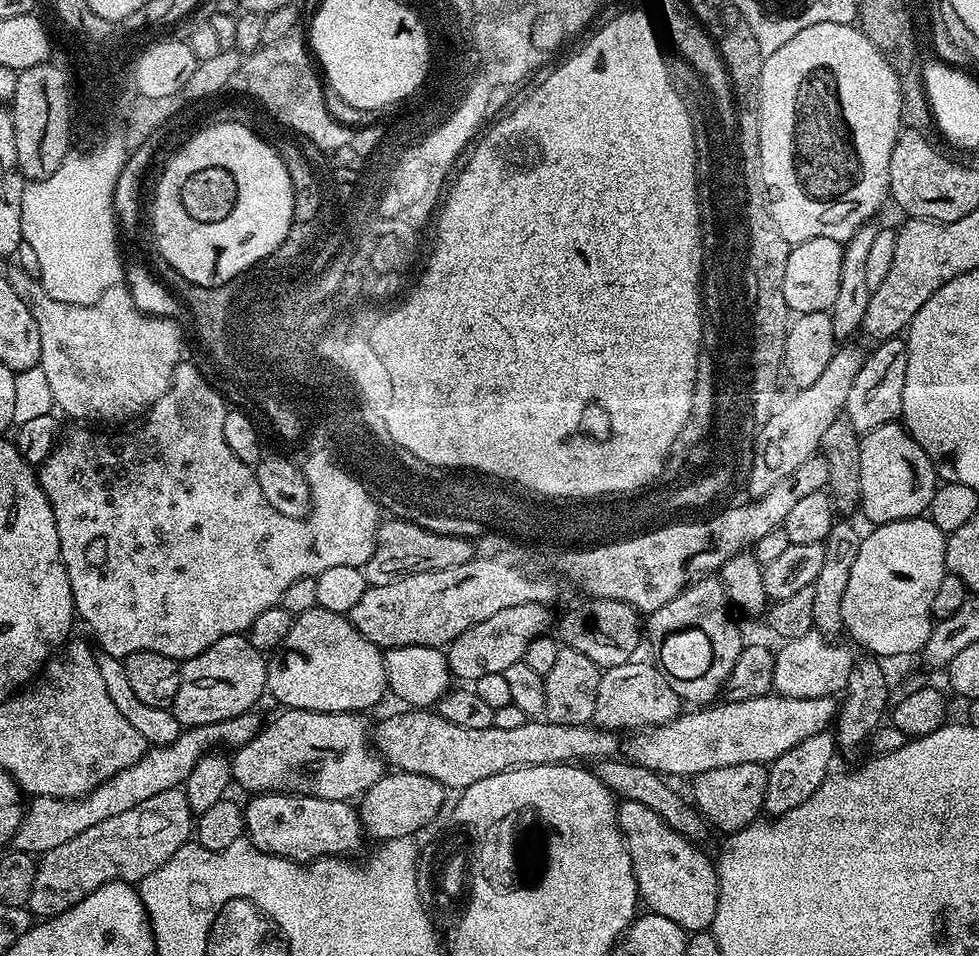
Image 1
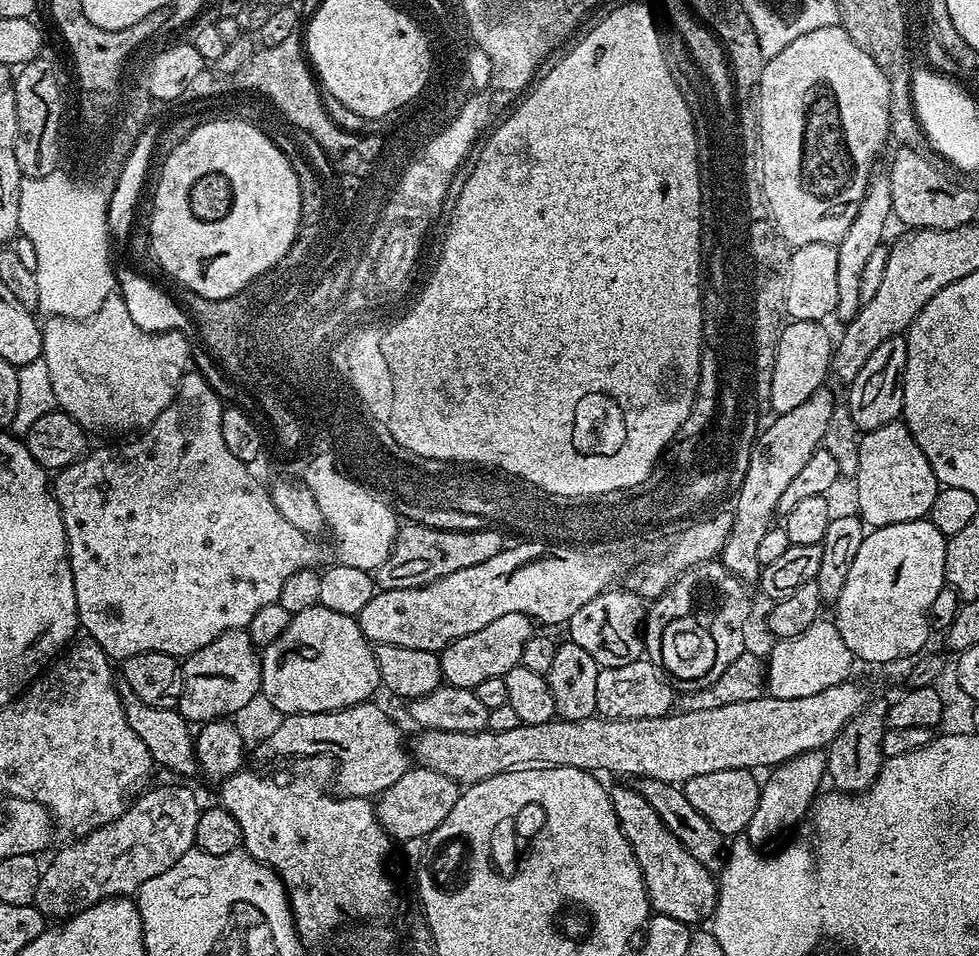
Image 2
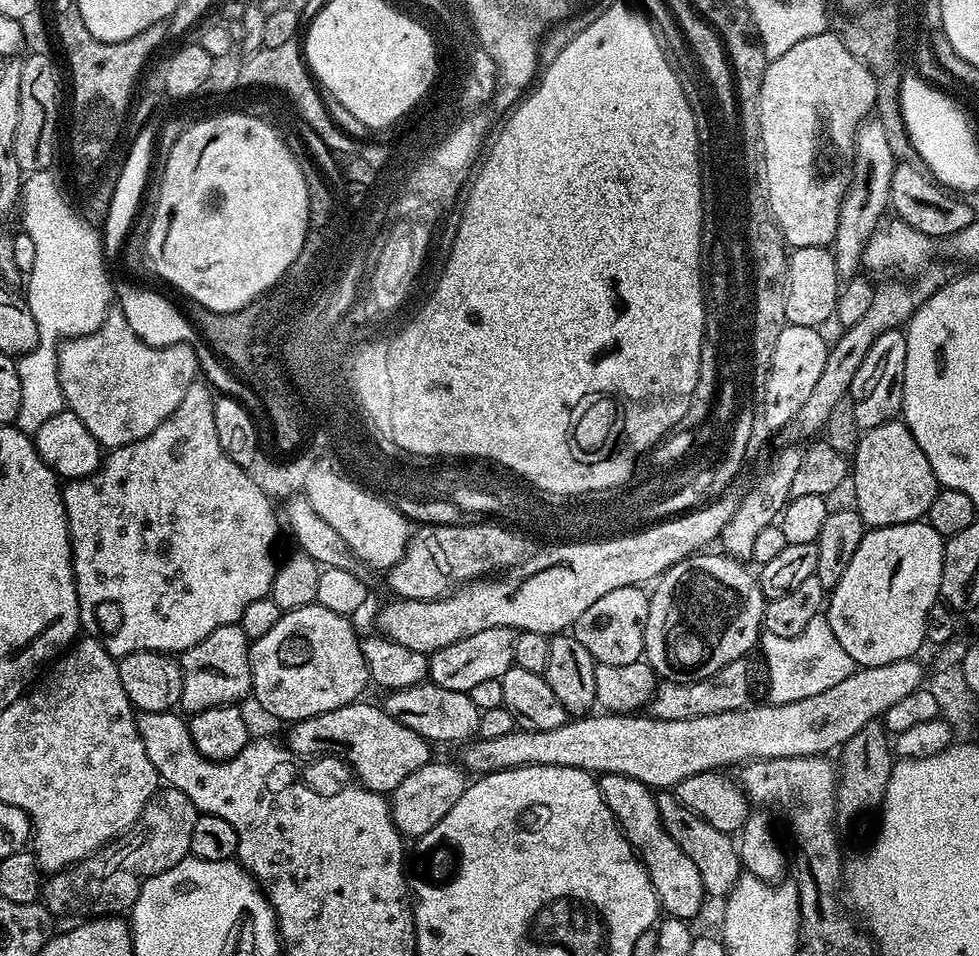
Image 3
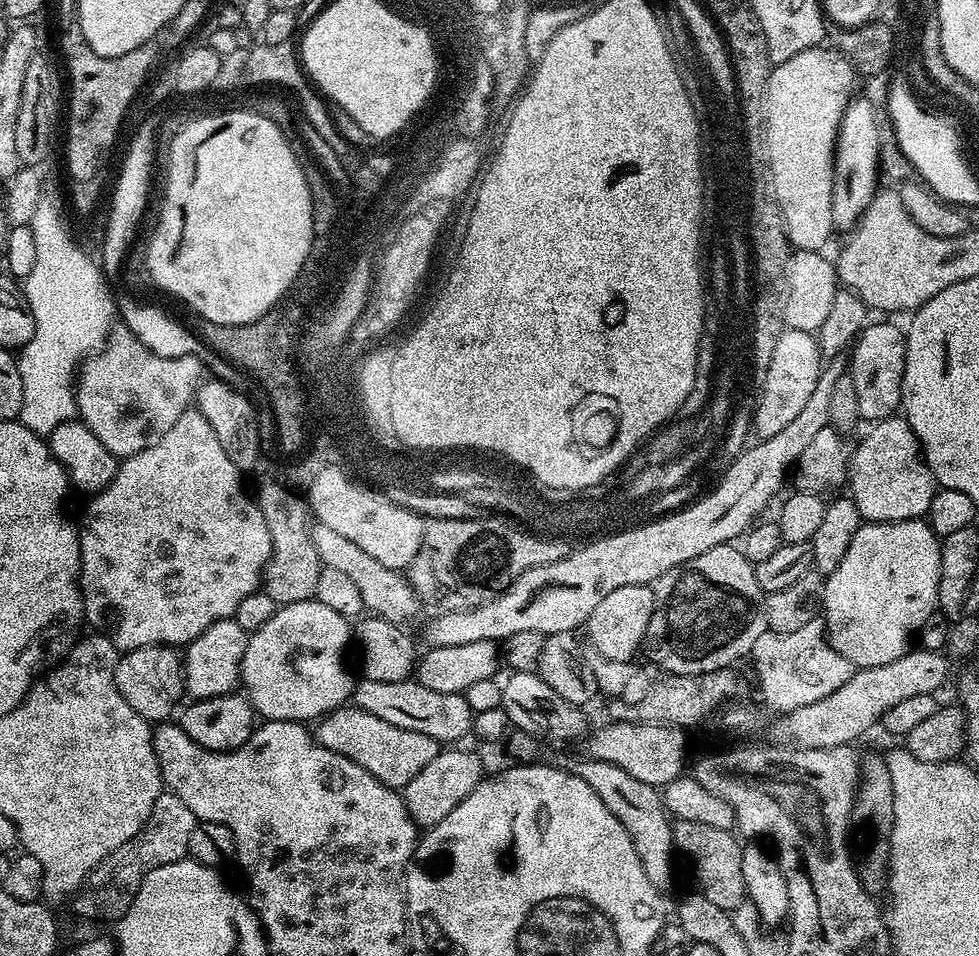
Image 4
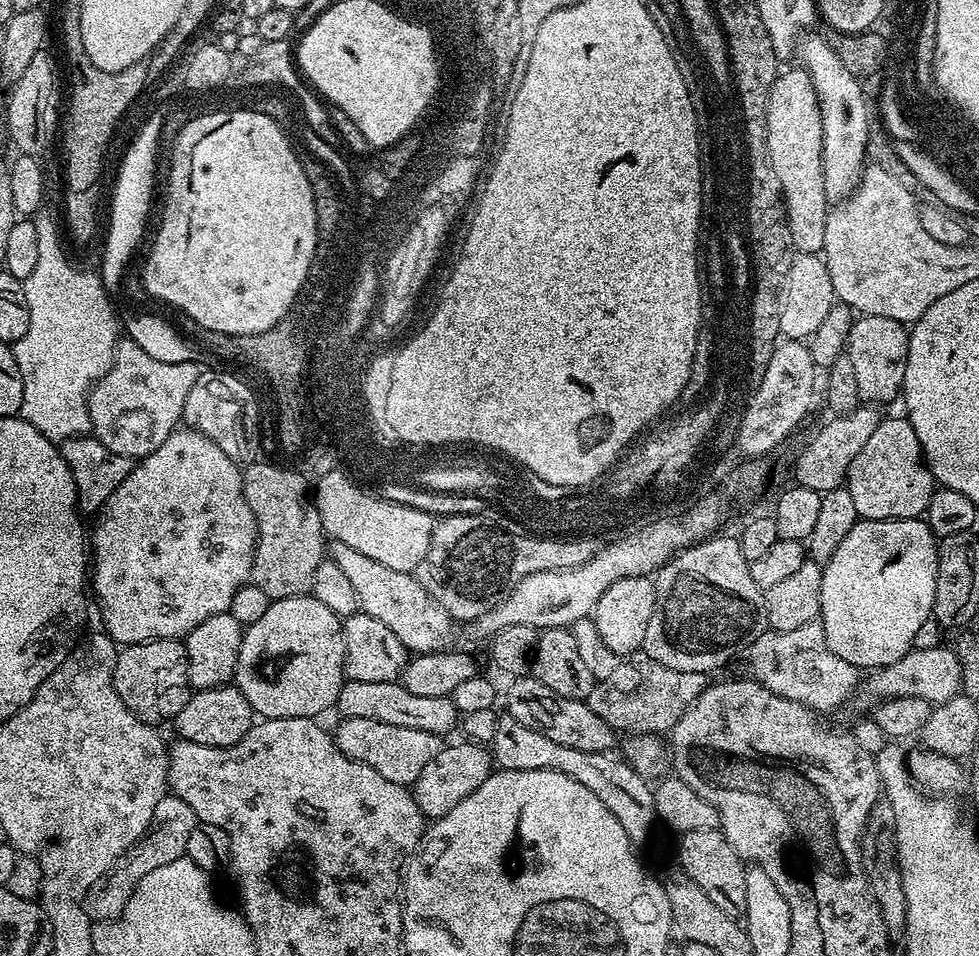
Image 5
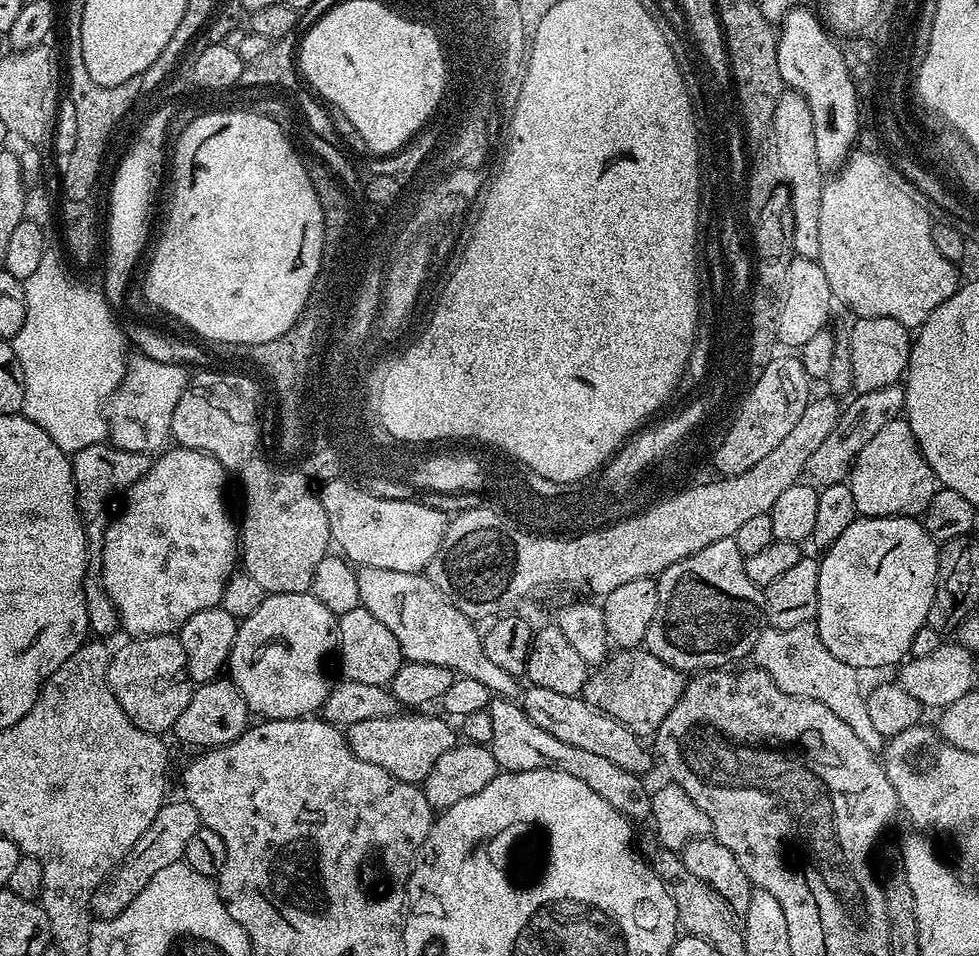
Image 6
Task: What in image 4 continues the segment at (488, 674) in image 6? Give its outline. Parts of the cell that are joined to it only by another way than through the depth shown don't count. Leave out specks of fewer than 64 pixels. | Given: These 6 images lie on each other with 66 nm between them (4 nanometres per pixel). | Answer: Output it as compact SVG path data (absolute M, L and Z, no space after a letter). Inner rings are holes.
M313 523L312 537L314 538L314 550L318 550L321 565L347 574L362 593L364 607L371 615L381 616L382 619L388 620L392 624L404 626L407 625L407 620L412 620L419 614L420 608L422 609L422 601L408 583L403 571L390 566L382 566L382 562L370 558L370 554L366 554L366 550L362 550L362 546L350 542L350 538L330 530L330 526L325 524Z

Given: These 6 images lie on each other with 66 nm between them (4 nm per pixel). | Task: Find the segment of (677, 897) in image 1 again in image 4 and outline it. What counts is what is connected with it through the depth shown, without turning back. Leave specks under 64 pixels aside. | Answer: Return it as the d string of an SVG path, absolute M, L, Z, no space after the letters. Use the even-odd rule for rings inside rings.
M587 758L581 760L572 760L566 764L567 771L583 778L592 787L594 794L598 794L598 798L602 798L606 810L610 810L614 814L614 818L618 818L618 822L622 822L626 834L630 834L630 842L634 842L634 850L642 862L642 870L646 870L646 878L650 878L650 882L654 882L656 888L667 890L672 884L673 821L664 811L664 797L658 791L657 785L638 782L638 778L626 774L626 770L622 770L622 766L614 766L614 762L602 762L601 760L589 760Z

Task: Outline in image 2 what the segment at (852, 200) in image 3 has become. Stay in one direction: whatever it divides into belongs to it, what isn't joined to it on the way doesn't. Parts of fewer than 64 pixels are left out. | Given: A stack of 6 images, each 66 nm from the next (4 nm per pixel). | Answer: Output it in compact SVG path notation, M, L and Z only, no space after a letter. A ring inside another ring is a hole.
M873 175L872 179L868 181L868 189L863 202L860 204L858 214L854 214L854 222L850 222L850 230L846 230L846 234L836 245L836 253L838 254L838 302L836 303L834 316L835 319L840 319L840 322L850 321L858 314L862 303L860 299L860 279L862 278L862 270L866 266L866 258L870 258L870 254L874 254L874 250L878 250L885 243L884 227L887 226L891 216L892 195L890 194L890 182L887 175Z

